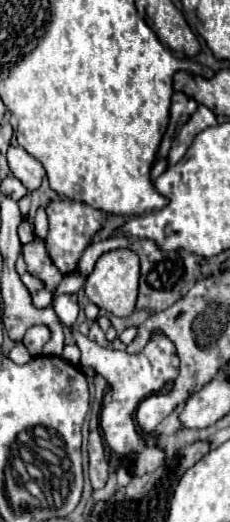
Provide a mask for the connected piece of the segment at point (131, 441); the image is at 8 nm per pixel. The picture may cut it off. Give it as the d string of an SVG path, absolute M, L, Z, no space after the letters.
M73 329L73 335L77 341L77 347L81 349L81 363L89 363L89 367L93 367L99 375L103 375L113 391L111 403L103 405L101 419L99 419L105 443L117 455L135 455L133 463L129 465L129 471L133 475L145 475L149 471L155 471L157 467L163 465L167 455L165 455L165 449L147 445L143 433L137 429L135 411L143 399L159 393L169 379L177 379L179 359L175 355L175 349L171 347L171 341L165 339L163 335L155 335L141 353L129 355L127 351L103 349L97 343L89 341L85 335L81 335L77 329Z

